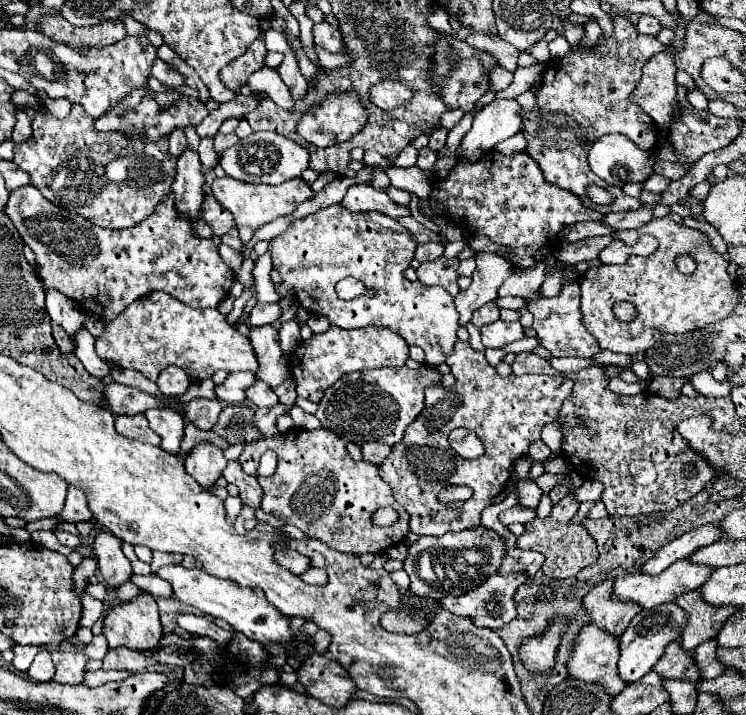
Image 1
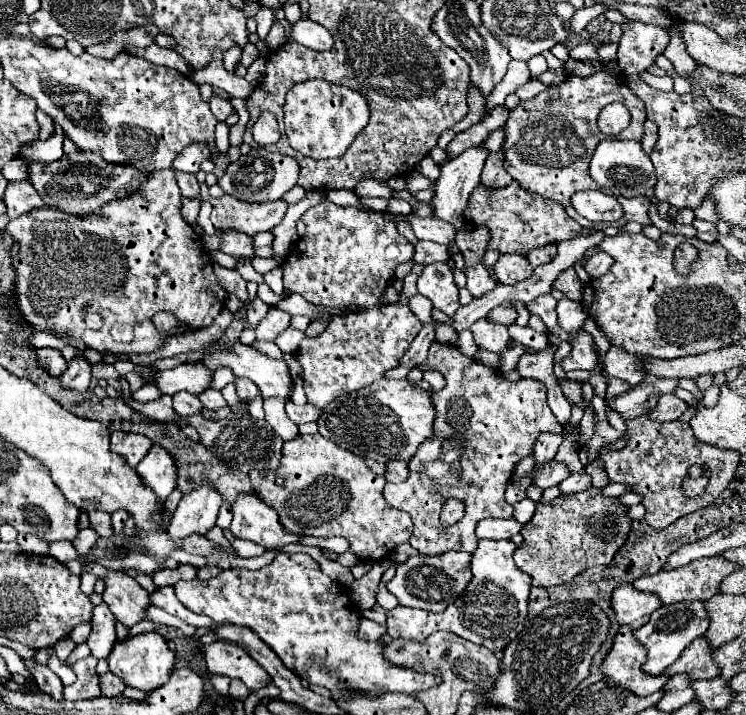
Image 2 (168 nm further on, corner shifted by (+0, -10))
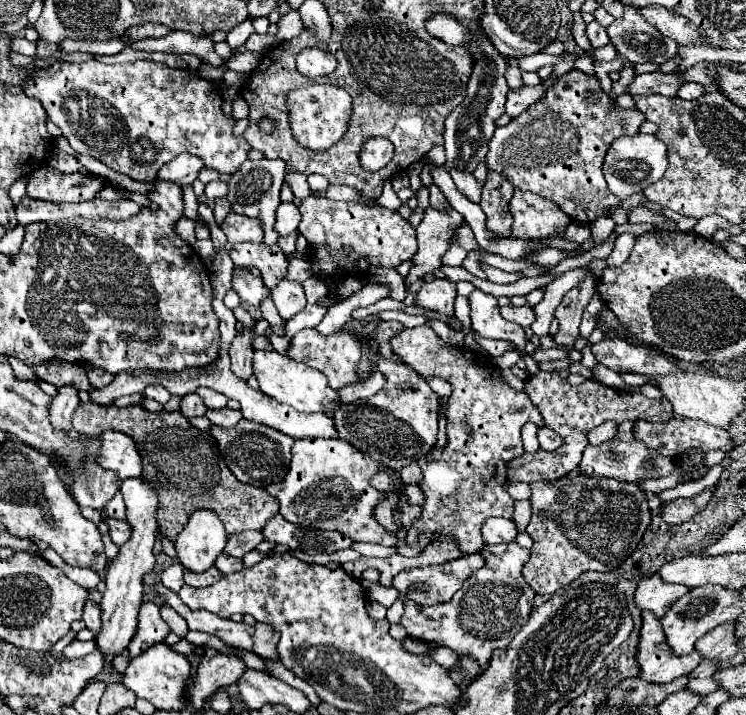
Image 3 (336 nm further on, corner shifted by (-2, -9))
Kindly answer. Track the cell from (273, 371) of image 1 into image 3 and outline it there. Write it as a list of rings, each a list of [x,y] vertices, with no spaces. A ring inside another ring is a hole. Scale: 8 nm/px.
[[[284,279],[272,293],[270,297],[274,299],[274,305],[280,313],[282,319],[292,319],[298,311],[306,307],[306,295],[304,287],[298,281],[288,281]]]

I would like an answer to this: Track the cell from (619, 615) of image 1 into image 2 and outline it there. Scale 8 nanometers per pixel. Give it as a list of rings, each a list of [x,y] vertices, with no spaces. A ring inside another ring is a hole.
[[[624,584],[614,588],[610,608],[616,614],[616,622],[620,626],[628,626],[630,630],[638,630],[650,618],[650,614],[660,606],[660,600],[654,594],[644,594],[632,588],[632,584]]]

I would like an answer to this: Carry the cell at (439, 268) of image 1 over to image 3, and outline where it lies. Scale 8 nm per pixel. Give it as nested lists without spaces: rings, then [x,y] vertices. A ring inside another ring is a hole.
[[[434,279],[432,283],[422,285],[416,293],[416,307],[432,309],[444,315],[454,315],[454,297],[456,297],[456,283],[448,279]]]

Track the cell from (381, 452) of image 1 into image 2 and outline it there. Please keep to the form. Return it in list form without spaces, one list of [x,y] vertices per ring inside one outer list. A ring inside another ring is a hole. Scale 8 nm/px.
[[[386,462],[386,472],[384,478],[388,482],[404,482],[408,476],[408,466],[406,462]]]

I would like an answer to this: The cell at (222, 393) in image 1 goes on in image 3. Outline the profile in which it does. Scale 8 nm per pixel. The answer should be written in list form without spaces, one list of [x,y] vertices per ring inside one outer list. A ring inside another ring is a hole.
[[[202,387],[202,389],[196,391],[196,395],[202,397],[202,401],[204,401],[204,405],[206,405],[208,409],[222,409],[222,407],[226,407],[226,403],[228,403],[228,399],[226,399],[222,393],[214,391],[214,389]]]

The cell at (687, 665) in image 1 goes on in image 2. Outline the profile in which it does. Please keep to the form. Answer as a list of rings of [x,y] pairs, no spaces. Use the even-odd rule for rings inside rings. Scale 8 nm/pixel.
[[[696,638],[684,652],[682,656],[668,666],[668,670],[664,672],[666,676],[674,676],[674,674],[688,674],[690,680],[698,680],[698,678],[716,678],[720,674],[720,668],[716,666],[716,662],[712,660],[712,650],[708,648],[704,638]]]

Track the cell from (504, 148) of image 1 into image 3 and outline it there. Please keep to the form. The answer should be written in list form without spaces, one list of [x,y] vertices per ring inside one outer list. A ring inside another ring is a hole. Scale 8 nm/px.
[[[488,173],[480,207],[488,217],[488,229],[502,237],[510,235],[512,221],[514,221],[510,217],[510,209],[508,209],[510,197],[512,197],[512,185],[508,181],[504,181],[500,175]]]

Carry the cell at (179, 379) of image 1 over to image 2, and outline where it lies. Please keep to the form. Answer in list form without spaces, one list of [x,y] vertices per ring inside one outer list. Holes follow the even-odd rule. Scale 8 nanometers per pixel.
[[[182,390],[180,394],[174,394],[174,410],[180,416],[190,416],[190,414],[200,414],[202,406],[196,394],[188,394]]]

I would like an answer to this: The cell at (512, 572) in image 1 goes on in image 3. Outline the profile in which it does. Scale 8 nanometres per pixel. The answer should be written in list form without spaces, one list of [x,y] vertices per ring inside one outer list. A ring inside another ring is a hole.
[[[512,541],[500,545],[484,545],[480,553],[484,557],[484,567],[470,575],[470,579],[450,603],[422,607],[406,599],[406,611],[400,623],[410,637],[448,647],[458,657],[474,657],[478,665],[486,667],[492,651],[496,647],[508,647],[514,635],[526,623],[532,613],[532,601],[536,593],[520,575],[530,555],[528,549],[522,549],[516,541]]]

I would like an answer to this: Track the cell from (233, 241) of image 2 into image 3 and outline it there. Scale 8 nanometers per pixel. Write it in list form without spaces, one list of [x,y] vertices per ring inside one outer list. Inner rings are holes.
[[[238,243],[230,251],[230,257],[234,265],[256,267],[268,291],[274,289],[274,285],[278,285],[286,277],[288,261],[278,245],[268,247],[264,243]]]

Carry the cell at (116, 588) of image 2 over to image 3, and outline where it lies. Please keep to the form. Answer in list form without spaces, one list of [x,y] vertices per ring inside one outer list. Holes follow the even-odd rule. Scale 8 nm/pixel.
[[[142,603],[140,609],[140,625],[138,625],[138,633],[134,635],[134,639],[128,645],[128,655],[130,657],[138,657],[140,653],[144,653],[150,645],[156,643],[164,643],[164,639],[170,633],[168,623],[160,617],[160,609],[154,603]]]

